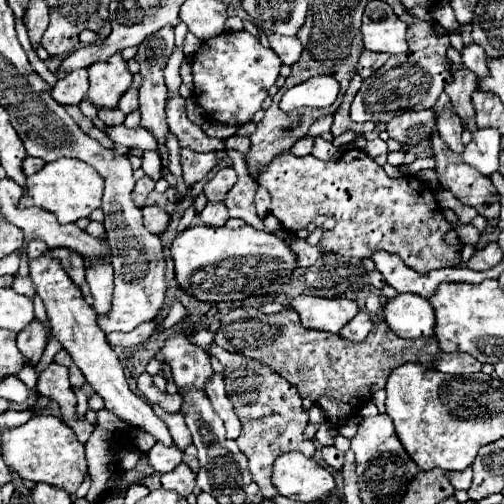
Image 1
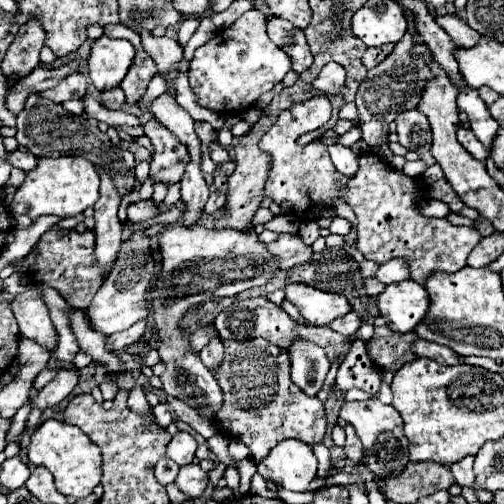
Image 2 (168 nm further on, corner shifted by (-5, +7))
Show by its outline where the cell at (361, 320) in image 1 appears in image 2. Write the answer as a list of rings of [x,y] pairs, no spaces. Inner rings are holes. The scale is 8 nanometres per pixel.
[[[348,312],[346,316],[330,322],[330,328],[332,328],[334,332],[342,334],[342,336],[350,336],[350,334],[354,334],[354,332],[360,328],[360,324],[362,324],[360,316],[358,316],[356,312]]]

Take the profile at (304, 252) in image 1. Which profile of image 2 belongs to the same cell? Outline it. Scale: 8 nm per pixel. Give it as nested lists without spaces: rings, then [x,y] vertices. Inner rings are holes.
[[[280,234],[274,242],[266,244],[268,252],[280,260],[280,268],[288,270],[294,268],[312,256],[312,248],[302,242],[300,236],[290,236],[290,234]]]

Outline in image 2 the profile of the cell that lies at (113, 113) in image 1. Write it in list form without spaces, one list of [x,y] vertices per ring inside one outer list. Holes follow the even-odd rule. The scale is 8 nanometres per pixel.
[[[116,86],[116,88],[108,88],[108,90],[102,90],[100,96],[102,96],[102,104],[104,104],[106,108],[114,108],[114,110],[122,110],[122,104],[126,102],[124,92],[122,92],[120,86]]]

